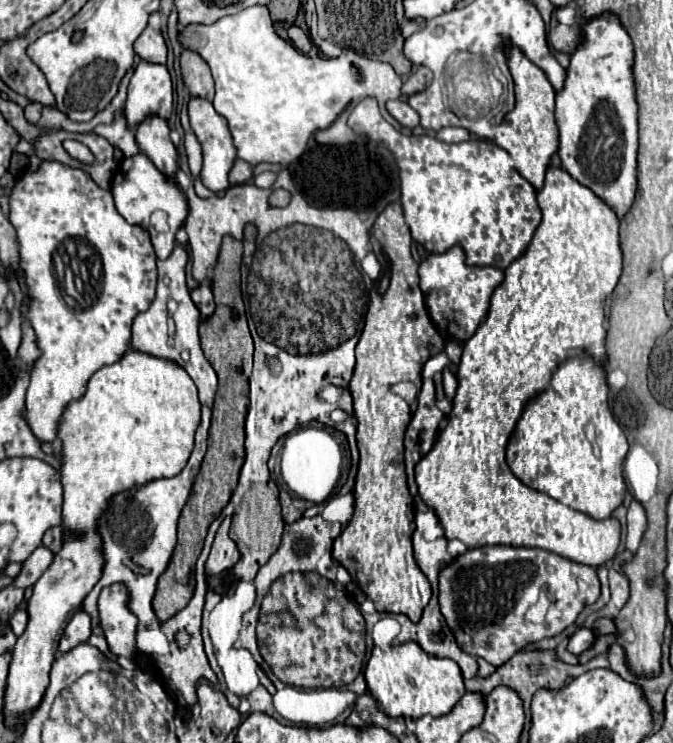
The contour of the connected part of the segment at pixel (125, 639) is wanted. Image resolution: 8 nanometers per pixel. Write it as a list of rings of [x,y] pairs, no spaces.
[[[115,583],[103,587],[97,607],[99,607],[101,629],[105,633],[111,653],[119,657],[133,657],[137,617],[129,613],[125,601],[127,601],[127,589],[121,583]]]

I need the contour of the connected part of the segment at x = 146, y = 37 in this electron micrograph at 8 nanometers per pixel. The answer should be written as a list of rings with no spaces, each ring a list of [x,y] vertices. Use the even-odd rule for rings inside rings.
[[[147,25],[143,29],[143,33],[139,35],[139,39],[135,41],[135,53],[141,59],[145,59],[145,61],[165,63],[165,59],[167,59],[167,45],[165,45],[163,33],[159,29],[153,29],[151,25]]]

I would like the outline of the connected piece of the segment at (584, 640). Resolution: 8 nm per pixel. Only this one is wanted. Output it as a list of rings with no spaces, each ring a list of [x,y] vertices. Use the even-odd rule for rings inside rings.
[[[581,627],[573,633],[573,637],[569,639],[569,645],[567,645],[567,651],[573,653],[573,655],[579,655],[583,651],[587,651],[595,641],[595,629],[591,627]]]

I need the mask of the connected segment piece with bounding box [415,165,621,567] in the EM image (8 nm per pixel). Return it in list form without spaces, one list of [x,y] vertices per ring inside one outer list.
[[[553,165],[547,167],[543,189],[537,193],[537,203],[543,211],[541,225],[525,255],[505,269],[505,279],[491,297],[487,317],[463,347],[453,409],[433,449],[415,465],[415,479],[421,499],[437,513],[447,539],[461,539],[467,547],[541,547],[575,563],[599,567],[613,559],[619,547],[619,521],[611,517],[595,521],[585,513],[569,509],[549,495],[523,485],[505,463],[505,447],[525,403],[549,385],[549,377],[561,361],[585,349],[605,363],[604,303],[621,275],[619,217],[615,209],[589,187],[573,179],[563,167]]]

